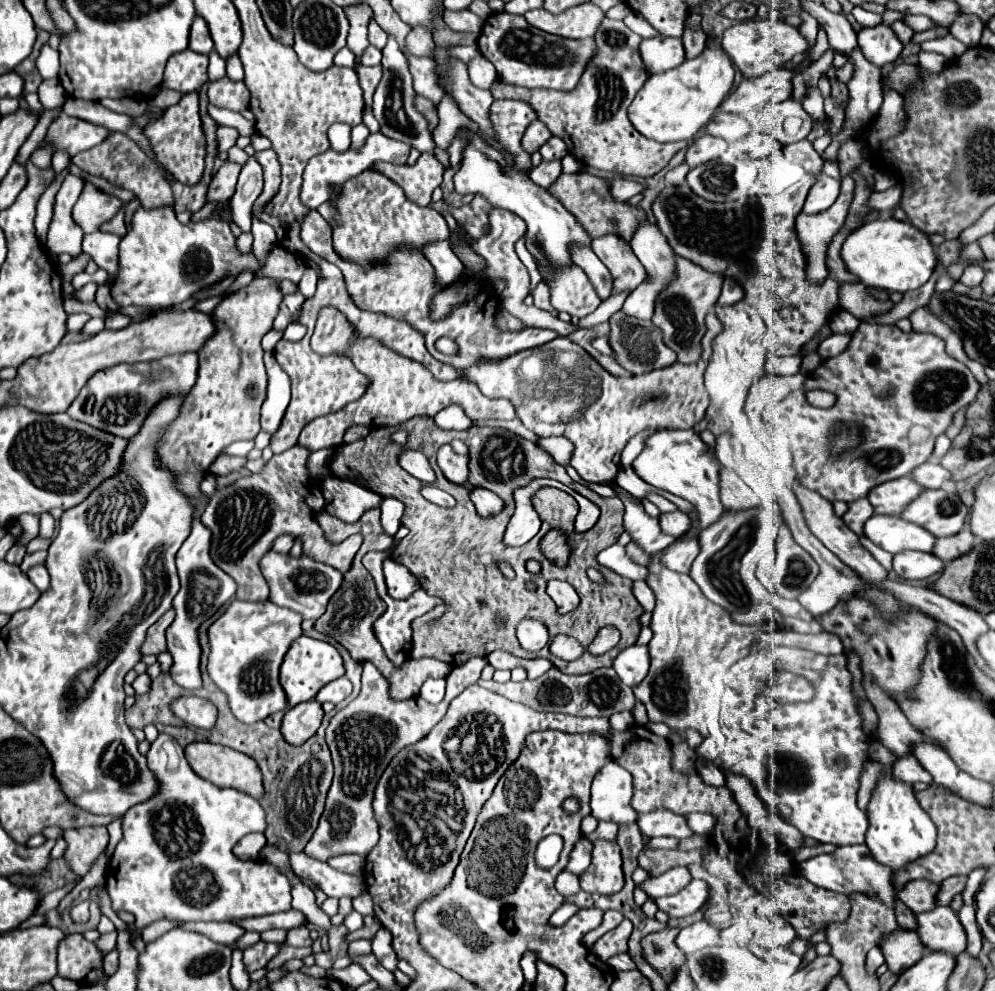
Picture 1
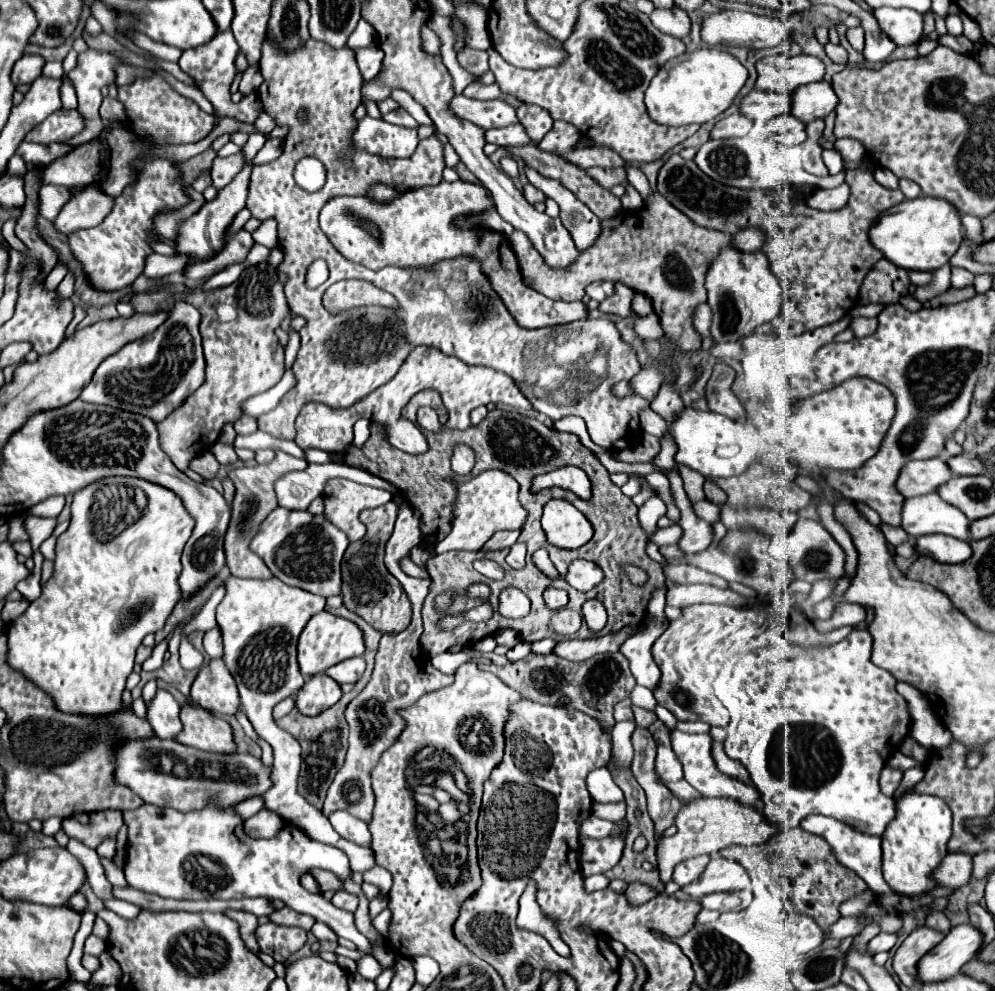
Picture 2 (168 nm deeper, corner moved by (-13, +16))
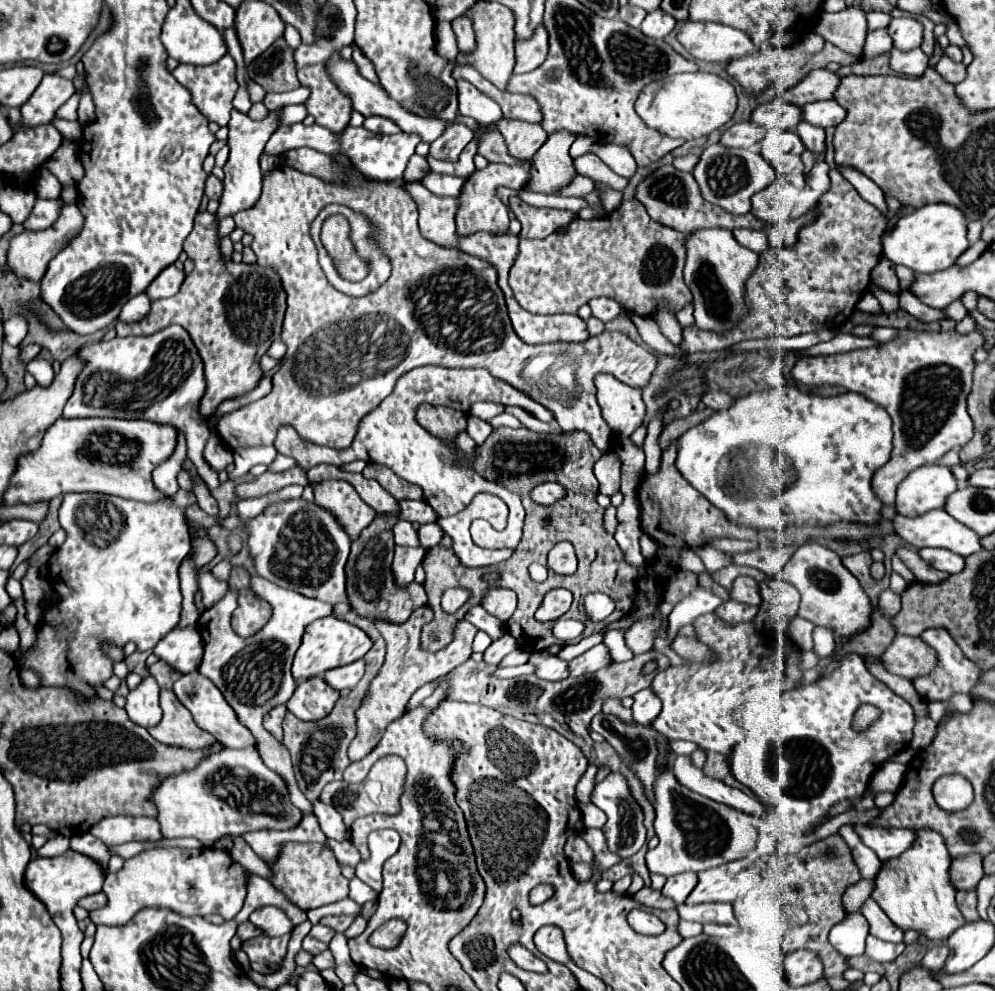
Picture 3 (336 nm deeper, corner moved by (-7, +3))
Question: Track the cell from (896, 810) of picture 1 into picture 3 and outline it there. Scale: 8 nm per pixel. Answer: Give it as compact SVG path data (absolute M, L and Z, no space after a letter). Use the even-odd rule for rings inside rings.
M914 829L914 845L902 853L902 857L892 857L884 861L876 879L872 899L890 917L890 921L900 929L916 929L928 939L948 939L960 925L964 917L956 907L956 889L950 883L948 867L952 857L944 845L944 837L930 829Z

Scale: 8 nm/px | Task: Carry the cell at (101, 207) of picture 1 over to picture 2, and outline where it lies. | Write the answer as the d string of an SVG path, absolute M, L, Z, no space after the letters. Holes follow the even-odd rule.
M86 188L74 200L70 200L54 220L54 228L62 234L76 232L80 228L92 228L104 220L112 210L112 198L96 188Z

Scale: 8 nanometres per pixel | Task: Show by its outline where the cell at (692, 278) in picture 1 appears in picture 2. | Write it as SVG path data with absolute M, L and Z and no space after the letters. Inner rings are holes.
M652 192L648 206L640 210L620 210L616 216L600 220L600 236L590 248L580 250L578 258L568 268L550 268L528 236L520 230L514 230L508 240L518 258L522 276L530 280L530 286L536 292L552 300L572 302L582 300L586 286L596 280L622 282L652 300L654 314L660 318L664 336L670 342L680 350L696 352L702 348L702 340L692 326L692 312L698 304L706 302L704 276L708 262L712 262L712 256L720 252L718 248L730 242L730 234L694 224L680 210L672 208L664 196Z

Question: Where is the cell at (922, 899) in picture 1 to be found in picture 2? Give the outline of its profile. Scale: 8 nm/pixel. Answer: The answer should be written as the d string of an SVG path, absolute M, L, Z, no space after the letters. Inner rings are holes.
M950 852L942 860L940 868L936 868L934 876L940 886L948 886L948 888L960 888L968 884L968 880L972 878L972 854Z

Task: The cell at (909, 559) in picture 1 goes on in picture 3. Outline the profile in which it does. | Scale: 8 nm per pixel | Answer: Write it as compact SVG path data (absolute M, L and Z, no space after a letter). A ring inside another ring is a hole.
M920 549L918 555L938 571L960 573L964 569L964 559L948 549Z

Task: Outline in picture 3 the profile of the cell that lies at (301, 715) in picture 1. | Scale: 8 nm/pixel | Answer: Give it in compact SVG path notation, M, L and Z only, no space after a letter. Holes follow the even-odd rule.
M314 677L298 683L286 707L302 721L318 721L334 709L338 697L340 693L332 689L322 677Z

